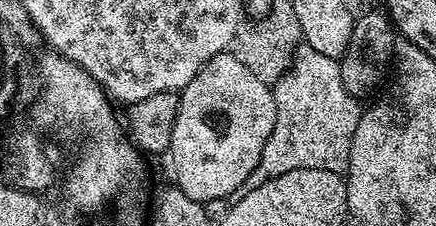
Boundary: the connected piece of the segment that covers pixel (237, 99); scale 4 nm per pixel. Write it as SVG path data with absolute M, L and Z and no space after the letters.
M229 50L211 58L191 78L191 82L180 89L177 97L177 113L169 135L168 155L173 156L173 168L177 171L176 187L187 194L187 198L207 204L209 199L229 198L240 193L247 182L247 174L259 166L263 146L271 138L275 126L275 98L273 89L259 79Z

